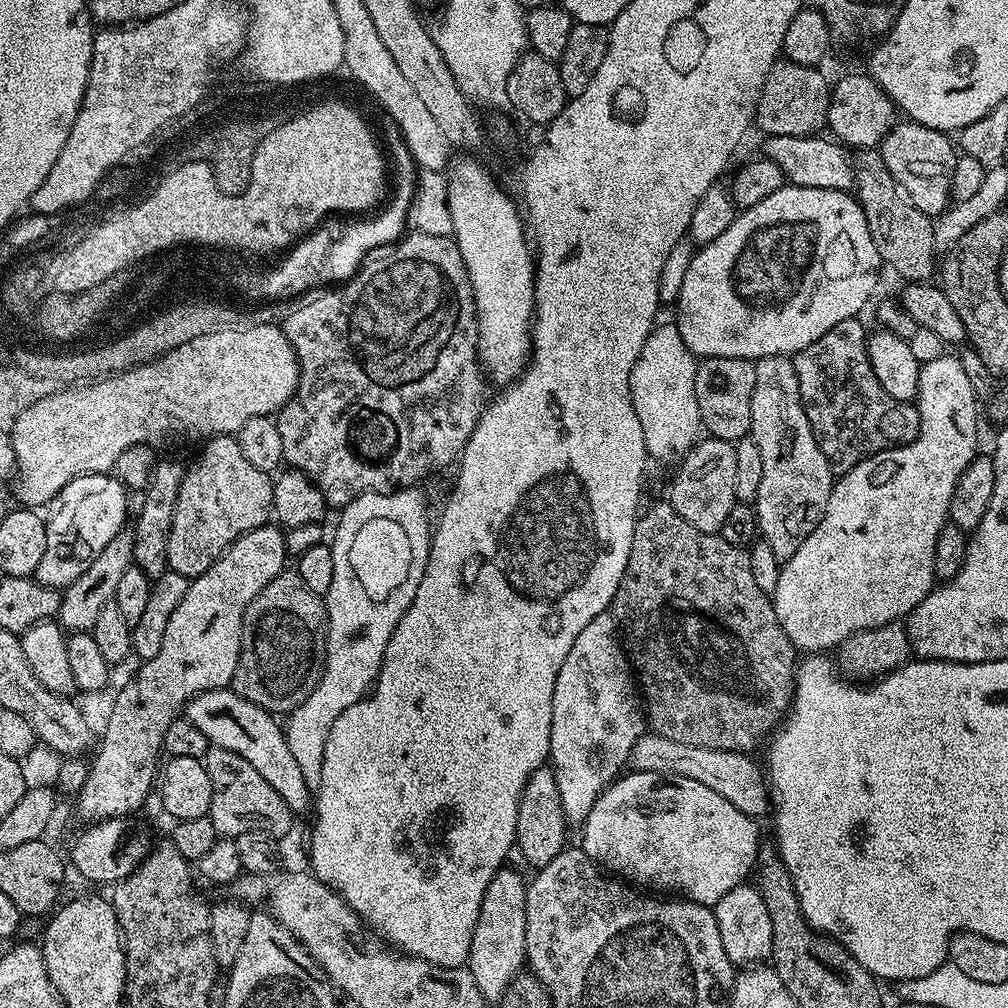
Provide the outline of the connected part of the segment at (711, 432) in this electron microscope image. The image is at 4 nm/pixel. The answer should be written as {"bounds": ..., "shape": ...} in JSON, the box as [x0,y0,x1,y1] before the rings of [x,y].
{"bounds":[694,358,756,440],"shape":[[[742,358],[701,359],[694,374],[694,394],[698,398],[701,425],[709,437],[718,440],[743,440],[752,431],[750,398],[754,398],[756,366],[751,360]]]}

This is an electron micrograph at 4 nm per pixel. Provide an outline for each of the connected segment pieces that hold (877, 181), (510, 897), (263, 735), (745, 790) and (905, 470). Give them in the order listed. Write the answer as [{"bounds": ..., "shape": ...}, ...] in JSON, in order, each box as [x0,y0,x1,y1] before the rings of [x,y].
[{"bounds":[851,148,938,281],"shape":[[[861,148],[851,157],[851,162],[854,195],[860,201],[860,209],[866,214],[870,238],[874,238],[874,246],[881,261],[904,277],[902,279],[905,281],[929,281],[935,275],[938,266],[933,217],[927,216],[908,201],[908,197],[894,182],[890,170],[886,170],[886,162],[880,151],[874,148]]]},{"bounds":[466,866,527,1002],"shape":[[[505,866],[496,871],[482,898],[466,967],[470,974],[474,974],[478,990],[482,990],[485,1000],[489,1002],[503,1000],[508,987],[512,985],[516,976],[521,975],[525,967],[527,893],[526,880],[523,880],[511,866]]]},{"bounds":[186,687,314,814],"shape":[[[231,687],[215,688],[209,692],[198,694],[193,700],[188,701],[186,705],[186,718],[206,734],[209,745],[214,748],[225,748],[234,750],[254,770],[278,790],[282,802],[293,814],[300,814],[313,807],[314,792],[306,782],[302,774],[302,766],[294,759],[294,754],[290,754],[290,746],[285,729],[282,727],[273,713],[267,712],[264,708],[254,706],[254,702],[246,702],[237,692],[232,691]]]},{"bounds":[627,732,770,818],"shape":[[[645,732],[634,744],[627,765],[631,771],[691,778],[721,795],[747,816],[760,818],[767,808],[769,811],[770,790],[761,765],[759,768],[750,759],[747,753],[690,746],[653,732]]]},{"bounds":[770,354,978,654],"shape":[[[945,354],[934,358],[934,362],[920,365],[918,390],[914,403],[920,411],[920,432],[914,438],[914,442],[904,444],[901,448],[891,448],[885,452],[867,456],[865,460],[858,462],[858,466],[851,468],[845,476],[839,477],[833,483],[830,500],[826,502],[826,510],[823,518],[818,522],[818,526],[801,539],[800,545],[792,549],[790,555],[785,559],[789,560],[780,568],[778,586],[770,593],[770,599],[778,614],[778,622],[782,626],[782,630],[788,635],[792,645],[801,653],[824,654],[829,650],[839,648],[840,643],[846,638],[867,633],[873,628],[882,627],[883,624],[903,621],[928,597],[934,587],[936,580],[934,550],[938,546],[938,534],[943,530],[945,524],[949,523],[950,498],[954,498],[954,486],[958,486],[958,478],[962,474],[962,470],[966,470],[966,466],[970,466],[970,462],[978,455],[978,449],[976,449],[976,407],[978,407],[978,401],[974,394],[974,386],[970,386],[970,377],[967,376],[960,359],[955,355]]]}]

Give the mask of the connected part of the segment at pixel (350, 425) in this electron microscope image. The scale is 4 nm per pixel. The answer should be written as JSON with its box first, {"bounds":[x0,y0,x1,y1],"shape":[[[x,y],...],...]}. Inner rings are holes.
{"bounds":[274,231,490,505],"shape":[[[409,231],[401,235],[395,244],[375,248],[357,269],[353,278],[345,280],[339,286],[313,287],[292,305],[282,319],[282,327],[290,346],[294,346],[296,360],[300,364],[300,381],[295,396],[280,407],[274,419],[278,434],[282,437],[284,464],[306,474],[310,482],[314,482],[314,486],[318,486],[318,490],[324,495],[325,505],[346,505],[363,492],[386,494],[398,492],[402,488],[411,488],[419,485],[419,480],[426,479],[428,472],[436,472],[447,464],[457,463],[470,434],[474,434],[476,423],[480,421],[490,395],[488,396],[489,381],[486,379],[485,369],[480,362],[480,351],[476,345],[478,330],[472,283],[468,277],[466,262],[462,262],[462,254],[452,236]]]}

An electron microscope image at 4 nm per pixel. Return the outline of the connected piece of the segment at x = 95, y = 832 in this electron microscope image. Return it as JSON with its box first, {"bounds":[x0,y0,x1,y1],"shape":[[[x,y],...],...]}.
{"bounds":[70,816,154,886],"shape":[[[115,816],[110,820],[97,820],[95,822],[89,823],[87,826],[84,826],[84,829],[81,830],[80,833],[76,836],[76,841],[72,844],[72,860],[70,856],[70,864],[76,867],[76,872],[78,875],[81,876],[84,880],[89,880],[92,884],[108,884],[107,886],[115,886],[120,883],[121,880],[124,880],[130,874],[134,874],[135,872],[140,869],[140,863],[143,862],[146,857],[148,857],[153,850],[154,847],[154,839],[152,840],[152,836],[150,833],[147,832],[146,829],[143,828],[140,824],[131,824],[133,821],[128,818],[121,818],[119,816]]]}

